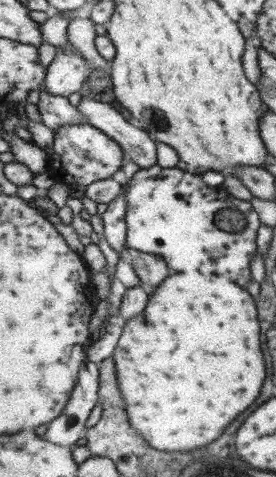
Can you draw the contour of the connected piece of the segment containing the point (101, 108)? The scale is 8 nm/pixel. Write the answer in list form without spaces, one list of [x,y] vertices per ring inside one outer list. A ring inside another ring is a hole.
[[[81,98],[77,109],[85,115],[87,123],[114,139],[141,169],[157,165],[157,146],[149,133],[131,125],[111,104]]]

